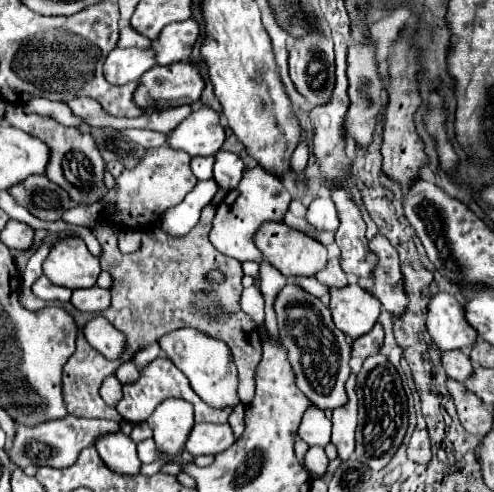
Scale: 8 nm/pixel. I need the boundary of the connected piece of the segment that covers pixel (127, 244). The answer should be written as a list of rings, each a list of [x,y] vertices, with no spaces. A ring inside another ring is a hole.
[[[122,229],[118,233],[118,247],[122,253],[134,253],[136,249],[140,249],[140,231]]]

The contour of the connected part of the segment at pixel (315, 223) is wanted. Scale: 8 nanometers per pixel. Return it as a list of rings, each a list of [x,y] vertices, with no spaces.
[[[318,197],[310,203],[306,211],[306,219],[312,227],[316,229],[326,229],[326,231],[336,231],[340,221],[338,221],[338,211],[336,205],[330,197]]]

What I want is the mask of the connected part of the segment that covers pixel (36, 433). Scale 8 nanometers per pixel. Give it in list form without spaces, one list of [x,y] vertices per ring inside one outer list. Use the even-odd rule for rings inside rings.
[[[66,415],[62,419],[50,419],[32,427],[24,423],[16,423],[16,435],[12,439],[12,445],[6,447],[6,453],[10,461],[18,465],[20,469],[28,465],[48,465],[48,467],[64,469],[64,467],[74,465],[78,453],[84,447],[94,445],[94,439],[110,431],[118,431],[118,423],[106,421],[106,419],[80,419],[72,415]]]

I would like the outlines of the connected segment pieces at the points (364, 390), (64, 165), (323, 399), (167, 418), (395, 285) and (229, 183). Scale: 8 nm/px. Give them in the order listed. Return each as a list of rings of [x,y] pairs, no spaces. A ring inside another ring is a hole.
[[[380,353],[370,355],[356,379],[358,395],[358,429],[356,429],[356,457],[372,471],[380,471],[400,447],[408,429],[408,403],[402,381],[394,365]]]
[[[6,105],[6,121],[22,131],[26,131],[32,137],[44,139],[46,145],[50,147],[50,167],[46,169],[46,177],[54,183],[58,183],[62,189],[66,189],[72,197],[74,203],[84,203],[92,205],[106,195],[104,181],[102,181],[102,171],[106,163],[102,161],[102,155],[96,149],[94,139],[90,135],[82,133],[78,127],[64,127],[52,117],[46,115],[36,115],[36,113],[24,113],[22,105]]]
[[[292,281],[286,283],[286,287],[278,293],[276,303],[274,303],[274,311],[278,315],[278,331],[280,331],[280,339],[284,343],[284,347],[288,349],[290,355],[290,363],[294,367],[296,373],[296,383],[298,389],[304,391],[304,395],[322,411],[330,409],[338,409],[342,405],[348,403],[348,395],[346,395],[346,379],[350,375],[350,345],[344,341],[346,335],[334,325],[328,307],[318,299],[308,295],[306,291],[302,291],[300,287],[296,287]]]
[[[164,399],[154,409],[154,413],[150,415],[146,423],[154,433],[154,441],[158,449],[164,451],[166,455],[176,455],[182,451],[182,443],[186,443],[186,435],[190,433],[190,427],[194,425],[194,409],[184,399]]]
[[[376,235],[370,241],[370,251],[378,257],[376,267],[372,269],[372,289],[382,307],[394,315],[400,315],[406,309],[406,293],[402,291],[402,273],[400,273],[400,261],[394,247],[390,247],[390,241],[382,239],[382,235]]]
[[[218,151],[214,155],[214,179],[216,183],[226,189],[232,191],[234,187],[238,187],[242,173],[244,173],[244,163],[238,155],[228,153],[228,151]]]

